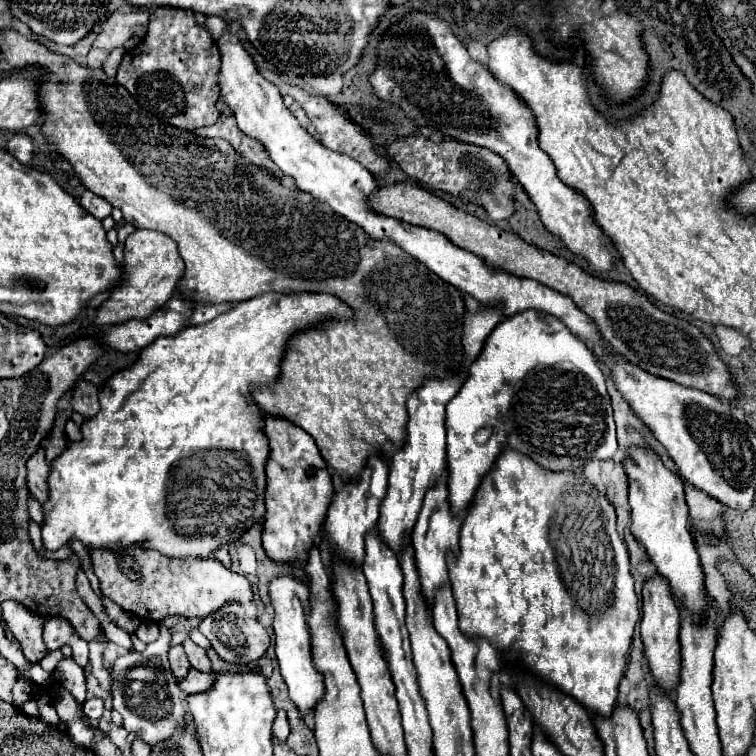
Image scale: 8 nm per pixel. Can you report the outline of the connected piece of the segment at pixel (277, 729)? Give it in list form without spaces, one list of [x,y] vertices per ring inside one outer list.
[[[277,710],[277,718],[273,722],[273,736],[283,738],[283,740],[289,736],[289,720],[287,720],[285,710]]]

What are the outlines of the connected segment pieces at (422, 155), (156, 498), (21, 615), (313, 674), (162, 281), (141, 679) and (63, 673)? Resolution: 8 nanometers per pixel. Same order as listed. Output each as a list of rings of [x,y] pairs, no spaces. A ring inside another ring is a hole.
[[[415,132],[405,138],[397,138],[393,144],[385,146],[387,156],[401,166],[401,170],[415,180],[417,184],[435,190],[459,196],[467,204],[481,206],[491,220],[507,220],[515,214],[515,186],[513,174],[501,156],[489,152],[487,148],[465,144],[457,140],[433,142],[421,132]]]
[[[269,292],[269,294],[255,296],[255,298],[245,300],[245,302],[237,302],[229,312],[225,312],[225,314],[217,316],[217,318],[215,318],[215,320],[211,320],[211,322],[205,322],[205,324],[199,324],[199,326],[187,326],[187,328],[183,328],[179,334],[173,334],[173,336],[161,336],[161,338],[157,338],[151,346],[143,348],[143,350],[141,350],[143,354],[139,354],[139,358],[137,358],[137,362],[135,362],[133,366],[129,366],[129,368],[125,368],[125,370],[115,372],[115,374],[105,382],[105,386],[101,388],[101,392],[99,392],[101,410],[99,410],[93,418],[87,418],[87,420],[81,424],[81,434],[83,434],[83,438],[81,438],[79,442],[69,442],[69,444],[65,446],[65,450],[63,450],[55,460],[51,460],[51,464],[49,464],[49,476],[47,476],[49,498],[47,498],[47,502],[43,502],[43,504],[41,504],[41,510],[43,510],[43,516],[45,516],[45,520],[43,520],[43,524],[41,524],[43,546],[45,546],[47,550],[59,550],[61,546],[67,546],[67,544],[69,544],[69,538],[75,538],[75,540],[81,540],[87,548],[119,550],[119,548],[129,548],[129,546],[139,544],[139,546],[143,546],[145,550],[157,550],[157,552],[161,552],[161,554],[165,554],[165,556],[169,556],[169,558],[211,558],[211,556],[213,556],[213,552],[215,552],[217,548],[221,548],[221,546],[229,546],[231,542],[235,542],[237,538],[241,538],[241,536],[245,534],[245,528],[251,528],[253,524],[257,524],[257,522],[261,522],[261,520],[265,518],[265,460],[269,460],[269,438],[265,436],[265,430],[263,430],[263,428],[265,428],[265,418],[263,418],[263,412],[261,412],[261,408],[257,406],[257,402],[253,402],[251,398],[247,398],[247,394],[249,394],[249,392],[253,392],[253,388],[257,388],[257,386],[273,386],[273,384],[277,384],[277,382],[279,382],[279,378],[281,378],[281,364],[283,364],[283,356],[285,356],[285,352],[287,352],[287,344],[289,344],[289,340],[291,340],[295,334],[301,334],[301,332],[305,332],[305,330],[309,330],[309,328],[315,328],[315,326],[319,326],[319,324],[325,324],[325,320],[339,320],[339,318],[351,320],[351,318],[353,318],[353,310],[351,310],[343,300],[335,298],[333,294],[297,292],[297,294],[293,294],[293,296],[291,296],[291,294],[273,294],[273,292]]]
[[[11,600],[3,602],[1,608],[3,608],[3,622],[21,644],[25,658],[32,664],[39,663],[39,660],[49,652],[41,638],[41,632],[43,632],[41,618],[29,612],[25,606]]]
[[[279,576],[271,580],[269,584],[269,596],[271,604],[275,608],[275,654],[279,662],[279,670],[283,680],[289,686],[289,698],[299,710],[299,716],[303,720],[309,720],[309,714],[315,712],[315,704],[319,704],[325,698],[325,686],[321,672],[317,672],[313,658],[311,658],[311,632],[309,632],[309,612],[311,612],[311,600],[309,600],[309,588],[297,580],[295,576]]]
[[[135,230],[125,240],[125,268],[123,268],[123,284],[117,286],[109,300],[99,306],[97,324],[119,324],[127,322],[129,318],[147,318],[151,312],[161,308],[177,290],[181,276],[185,274],[185,264],[181,262],[177,242],[163,232],[155,230]]]
[[[161,626],[161,636],[149,644],[143,652],[131,652],[123,658],[117,658],[113,664],[113,710],[123,716],[123,726],[127,732],[137,734],[147,744],[159,744],[161,740],[169,740],[175,730],[185,728],[191,722],[185,698],[187,694],[177,686],[175,676],[171,674],[167,650],[169,650],[169,628]]]
[[[65,658],[55,668],[55,674],[59,684],[69,690],[79,704],[85,702],[85,672],[81,666],[77,666],[72,658]]]

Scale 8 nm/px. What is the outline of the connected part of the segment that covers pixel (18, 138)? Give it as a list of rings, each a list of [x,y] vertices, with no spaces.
[[[15,134],[9,144],[7,150],[21,162],[21,164],[29,164],[33,158],[33,140],[27,134]]]

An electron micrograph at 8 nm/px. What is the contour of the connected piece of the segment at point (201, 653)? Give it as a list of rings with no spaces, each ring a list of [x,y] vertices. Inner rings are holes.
[[[185,638],[185,640],[181,642],[181,646],[185,648],[185,652],[187,652],[189,662],[191,662],[193,668],[197,668],[197,670],[201,670],[201,672],[211,672],[211,660],[207,658],[207,654],[205,654],[205,650],[203,650],[201,646],[197,646],[197,644],[191,642],[189,638]]]

